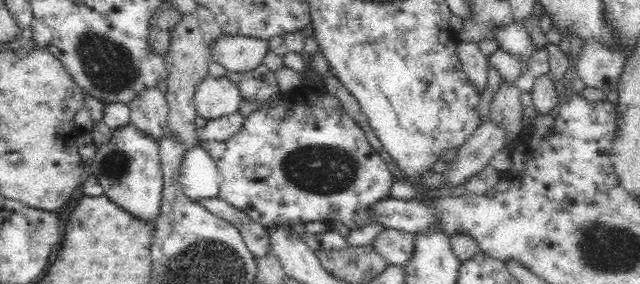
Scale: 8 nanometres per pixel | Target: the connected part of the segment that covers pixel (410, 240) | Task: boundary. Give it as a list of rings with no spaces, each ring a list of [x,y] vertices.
[[[384,228],[372,241],[372,246],[384,256],[387,264],[404,266],[414,255],[415,233],[400,231],[396,228]]]

